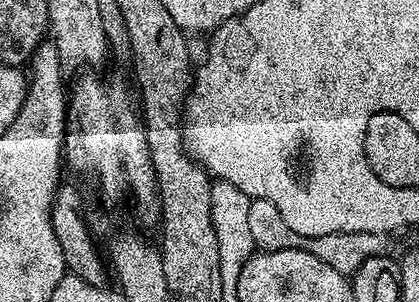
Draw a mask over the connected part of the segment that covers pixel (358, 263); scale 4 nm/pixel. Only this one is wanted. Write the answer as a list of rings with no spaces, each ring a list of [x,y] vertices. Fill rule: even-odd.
[[[261,198],[252,199],[249,223],[257,251],[305,250],[314,256],[318,256],[318,260],[330,264],[330,268],[334,268],[339,274],[345,276],[355,274],[358,268],[362,268],[362,264],[366,264],[366,260],[370,260],[374,256],[385,256],[389,253],[389,235],[378,232],[338,232],[321,238],[298,236],[298,232],[291,230],[286,224],[286,220],[282,220],[278,208],[274,208],[274,204],[270,204],[270,200],[262,200]]]

